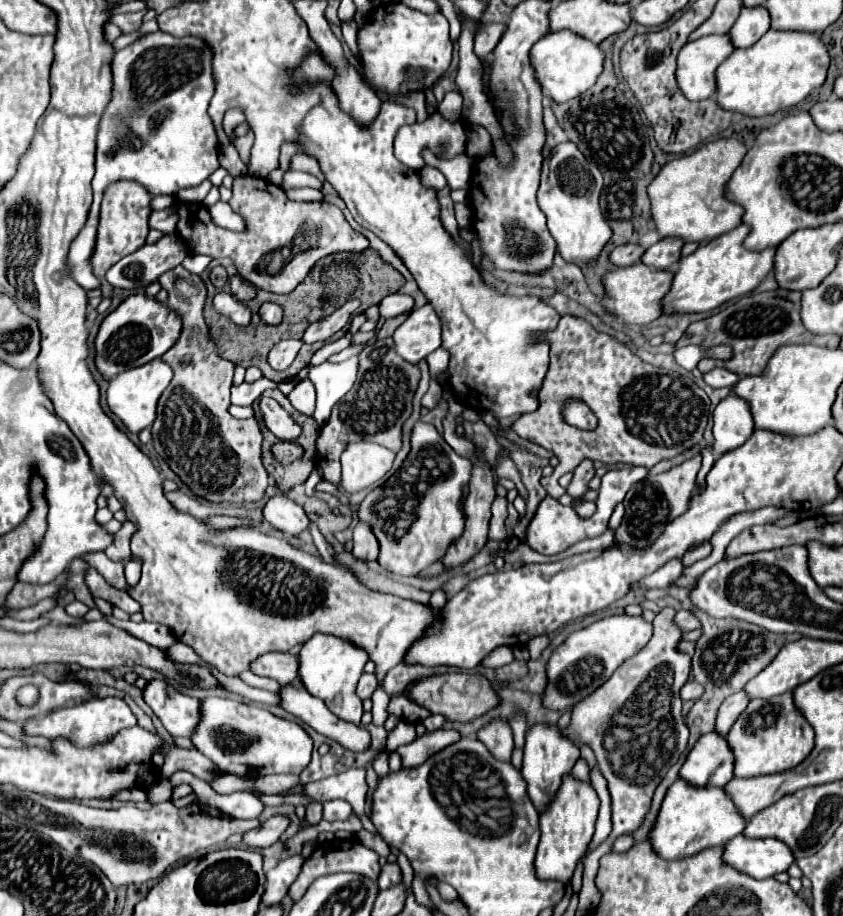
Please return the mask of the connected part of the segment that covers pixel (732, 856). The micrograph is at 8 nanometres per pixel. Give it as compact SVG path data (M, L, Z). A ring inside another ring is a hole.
M743 834L735 836L725 844L725 862L733 868L747 872L755 880L771 878L795 862L791 848L777 838L747 838Z

